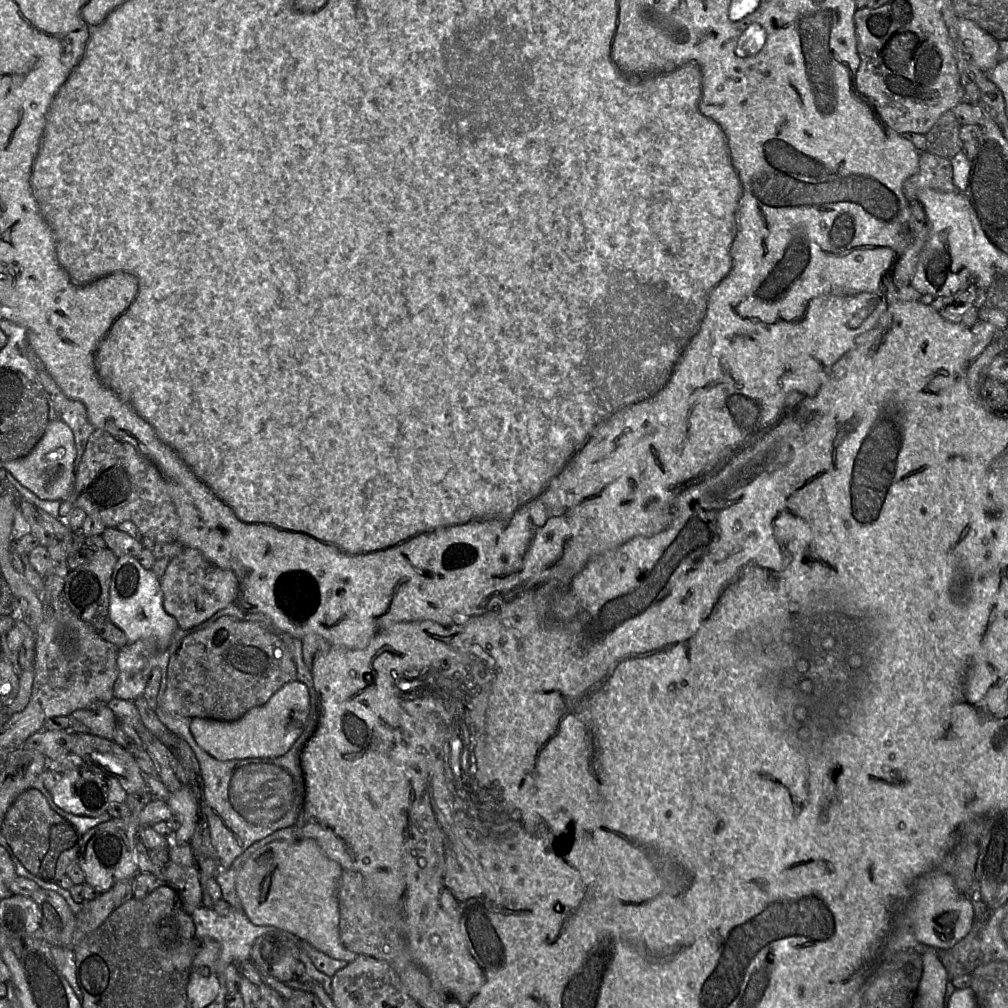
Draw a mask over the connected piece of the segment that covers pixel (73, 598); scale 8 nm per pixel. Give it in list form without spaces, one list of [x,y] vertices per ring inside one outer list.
[[[109,548],[94,551],[84,564],[70,570],[65,579],[64,594],[69,607],[82,621],[88,623],[101,638],[121,649],[129,643],[128,639],[109,617],[110,585],[117,560],[117,555]]]

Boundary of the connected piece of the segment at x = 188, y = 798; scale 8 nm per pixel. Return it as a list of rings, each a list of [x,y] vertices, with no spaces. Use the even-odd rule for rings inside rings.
[[[184,786],[170,793],[166,802],[181,823],[179,830],[172,835],[173,844],[190,843],[198,820],[199,788]]]

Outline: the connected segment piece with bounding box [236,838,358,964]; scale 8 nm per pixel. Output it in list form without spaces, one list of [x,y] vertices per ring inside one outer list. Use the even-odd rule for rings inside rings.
[[[301,838],[296,841],[276,841],[258,849],[243,864],[236,877],[236,892],[252,924],[287,931],[329,957],[349,964],[358,955],[346,949],[340,938],[338,890],[341,875],[340,864],[328,858],[315,840]]]

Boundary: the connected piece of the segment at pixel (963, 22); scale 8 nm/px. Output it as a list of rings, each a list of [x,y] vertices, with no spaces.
[[[959,18],[958,31],[963,48],[975,65],[984,72],[991,72],[999,62],[999,41],[975,22],[964,18]]]

